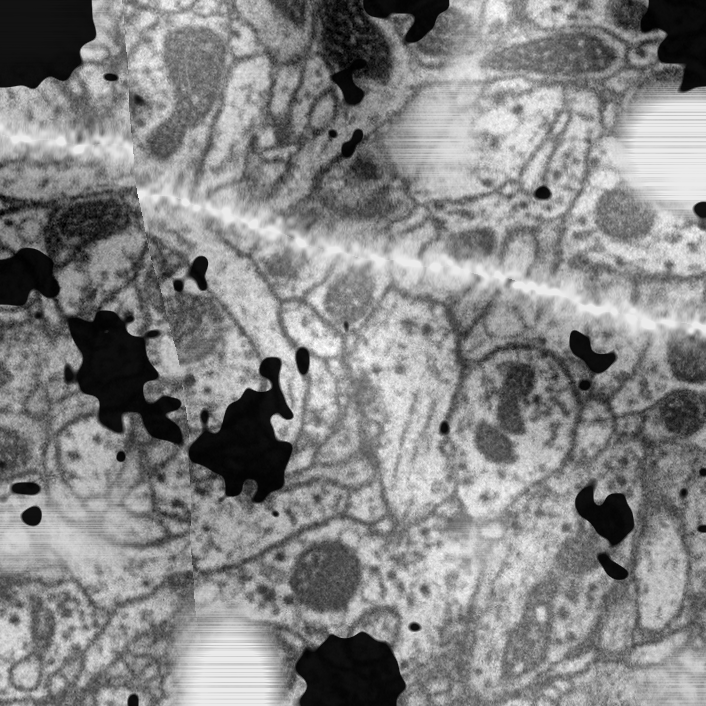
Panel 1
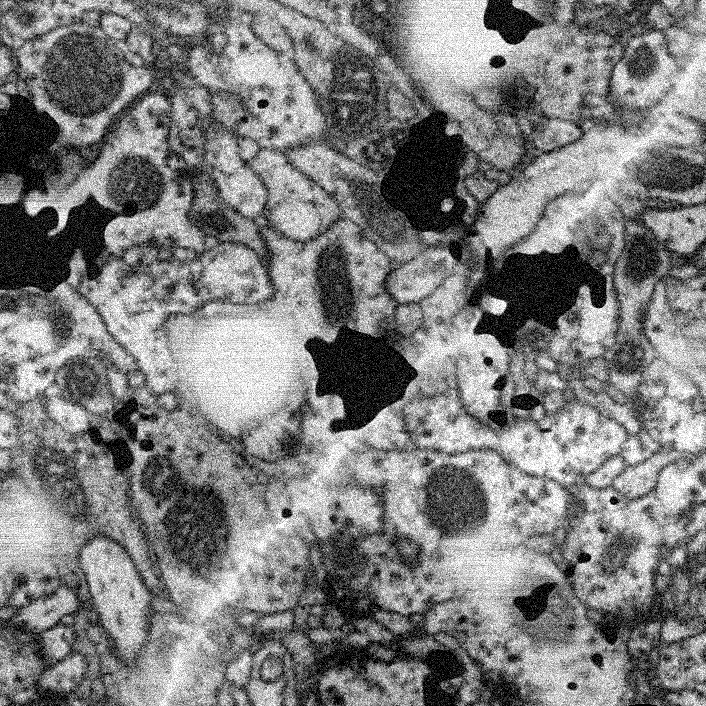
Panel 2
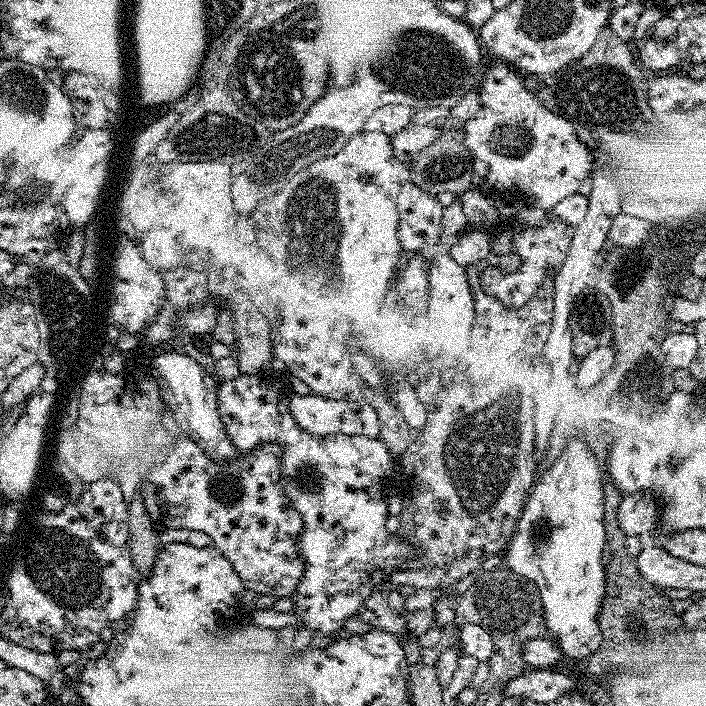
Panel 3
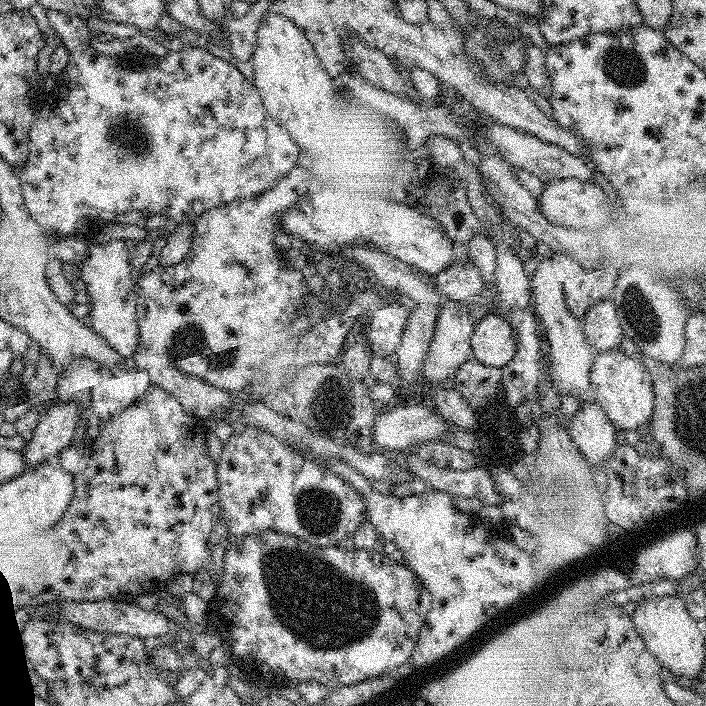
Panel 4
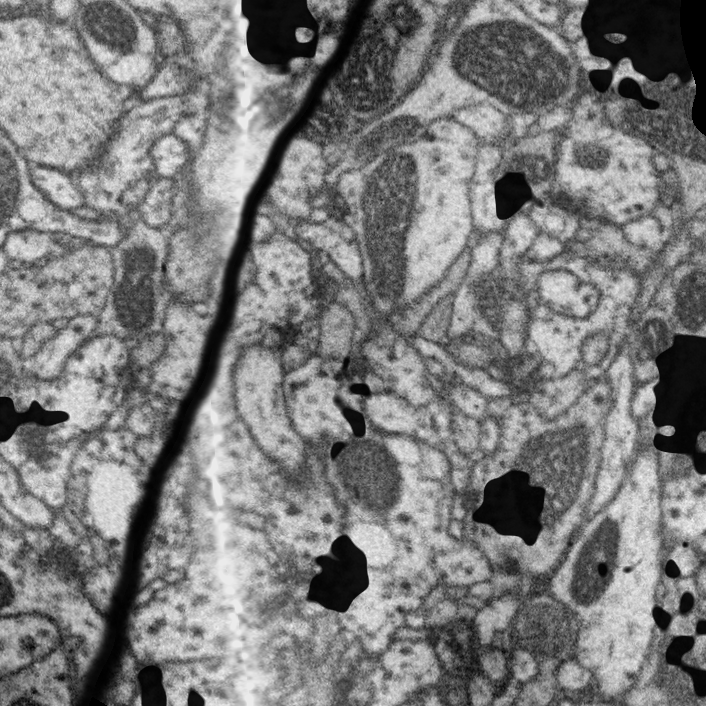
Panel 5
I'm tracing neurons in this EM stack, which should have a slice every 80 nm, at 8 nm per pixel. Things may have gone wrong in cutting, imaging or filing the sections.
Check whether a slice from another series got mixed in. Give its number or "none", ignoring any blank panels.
4

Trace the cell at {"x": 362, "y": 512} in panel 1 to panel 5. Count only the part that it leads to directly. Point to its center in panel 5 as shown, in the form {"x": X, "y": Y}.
{"x": 389, "y": 414}

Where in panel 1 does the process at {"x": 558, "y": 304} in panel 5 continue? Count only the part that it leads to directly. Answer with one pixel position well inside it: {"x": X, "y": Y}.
{"x": 609, "y": 337}

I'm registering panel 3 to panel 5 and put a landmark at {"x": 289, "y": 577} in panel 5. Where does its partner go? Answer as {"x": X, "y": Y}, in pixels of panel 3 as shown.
{"x": 243, "y": 591}

